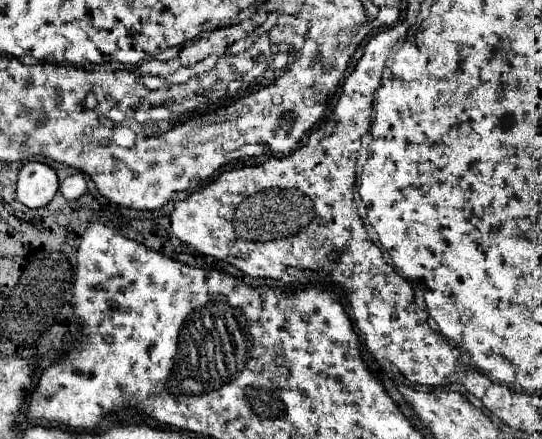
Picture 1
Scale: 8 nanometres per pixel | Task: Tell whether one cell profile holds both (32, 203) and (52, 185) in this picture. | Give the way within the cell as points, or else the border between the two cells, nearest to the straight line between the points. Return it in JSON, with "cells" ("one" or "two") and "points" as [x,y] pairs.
{"cells":"one","points":[[43,194]]}

